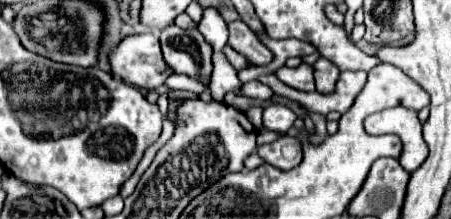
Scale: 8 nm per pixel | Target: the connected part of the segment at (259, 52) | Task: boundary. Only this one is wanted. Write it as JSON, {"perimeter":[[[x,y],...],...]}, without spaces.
{"perimeter":[[[235,20],[229,24],[229,42],[227,42],[235,52],[243,54],[249,64],[253,66],[265,66],[271,62],[271,50],[257,40],[257,36],[247,28],[243,20]]]}

